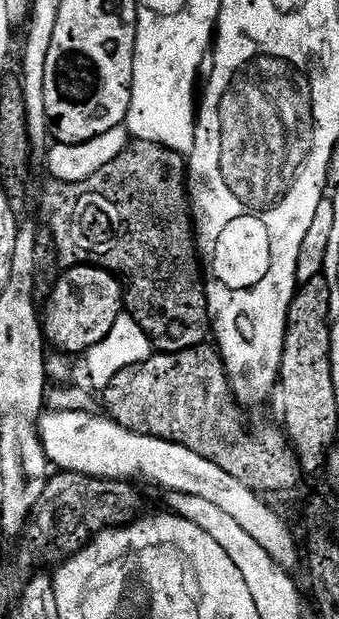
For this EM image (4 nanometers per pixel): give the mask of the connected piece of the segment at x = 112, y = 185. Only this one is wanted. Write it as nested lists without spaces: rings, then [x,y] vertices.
[[[135,139],[109,165],[85,181],[47,181],[43,187],[43,215],[55,238],[64,268],[90,265],[114,273],[123,284],[126,314],[132,315],[160,352],[174,353],[197,347],[209,335],[207,288],[197,250],[193,212],[187,189],[188,164],[178,151],[160,143]]]

